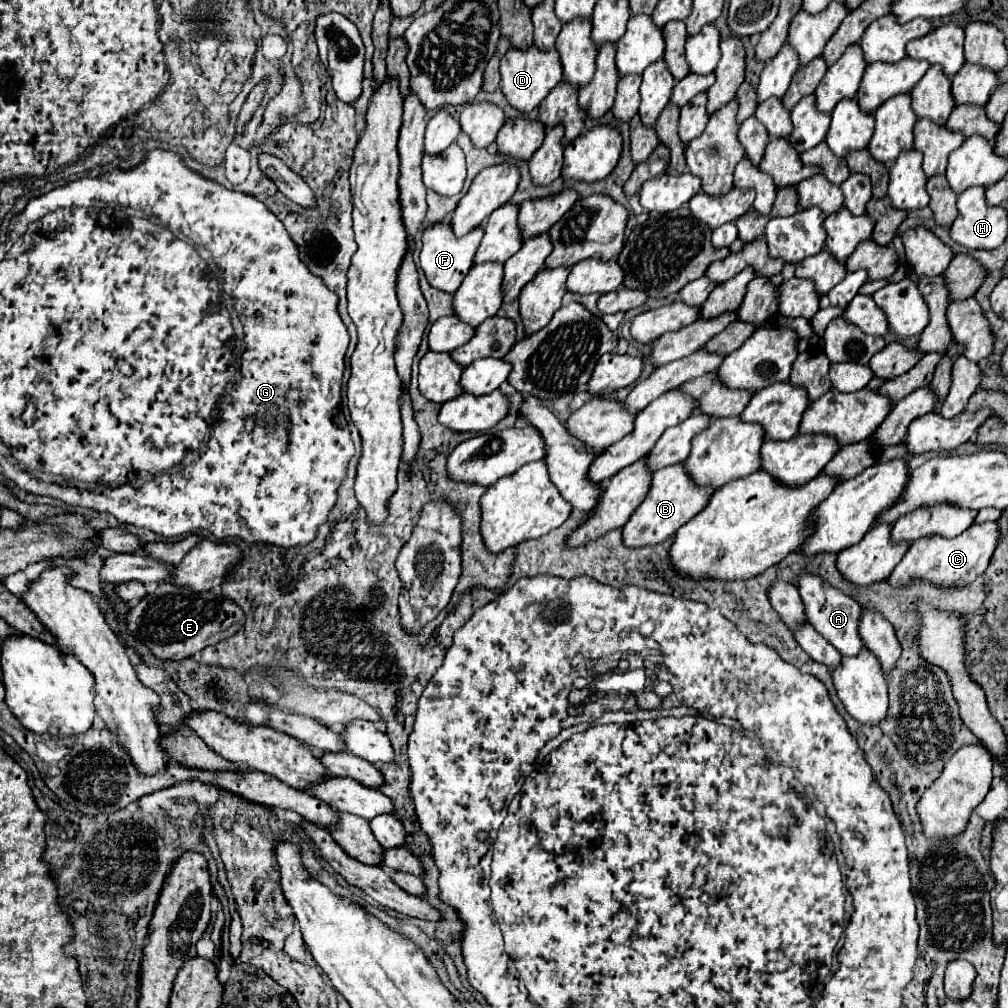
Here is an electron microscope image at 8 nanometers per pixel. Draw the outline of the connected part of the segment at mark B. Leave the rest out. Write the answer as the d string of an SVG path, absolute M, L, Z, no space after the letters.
M681 463L653 473L649 493L645 495L643 503L635 509L629 523L625 523L625 527L621 531L623 533L623 545L627 545L627 547L647 547L647 545L663 543L663 541L671 539L681 525L685 525L695 513L699 513L705 507L713 489L709 489L709 487L699 489L685 475L687 473L683 471Z

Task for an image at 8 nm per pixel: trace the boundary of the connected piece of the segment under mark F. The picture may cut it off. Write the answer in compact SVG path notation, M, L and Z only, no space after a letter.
M433 225L429 229L423 231L421 239L423 239L423 249L421 249L421 269L429 281L431 287L445 291L445 293L455 293L463 281L463 277L467 275L467 271L473 265L473 257L475 251L481 243L483 237L483 229L473 229L471 233L467 233L465 237L455 237L449 225Z

